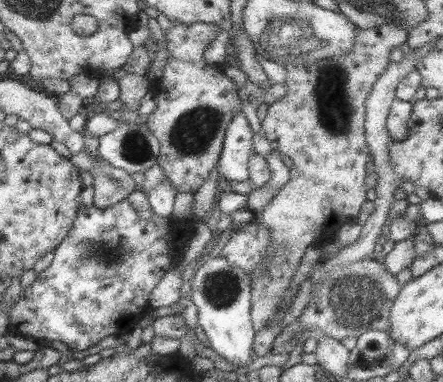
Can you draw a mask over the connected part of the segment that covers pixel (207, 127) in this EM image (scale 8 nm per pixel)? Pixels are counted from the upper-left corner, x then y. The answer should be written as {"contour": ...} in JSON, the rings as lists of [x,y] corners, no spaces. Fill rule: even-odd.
{"contour":[[[204,23],[172,25],[166,30],[166,64],[162,68],[162,75],[156,79],[156,107],[147,115],[146,127],[159,144],[157,164],[169,184],[181,193],[192,193],[204,183],[204,179],[219,159],[222,150],[224,133],[230,119],[242,110],[239,102],[238,87],[222,72],[222,65],[207,64],[203,59],[203,51],[208,47],[216,35],[217,29]]]}

